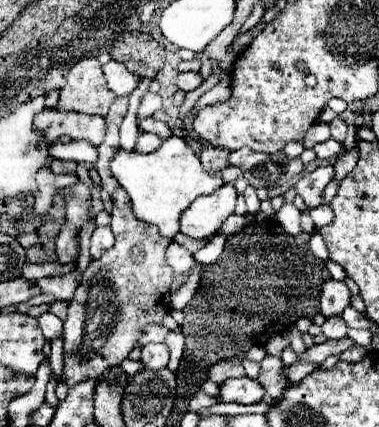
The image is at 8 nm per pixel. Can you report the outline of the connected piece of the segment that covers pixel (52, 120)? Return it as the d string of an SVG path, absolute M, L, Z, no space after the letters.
M47 108L41 114L37 114L33 128L37 128L37 132L45 132L45 140L49 140L49 144L53 144L63 134L71 136L73 140L89 140L93 146L99 146L105 138L103 116L87 116L57 108Z

